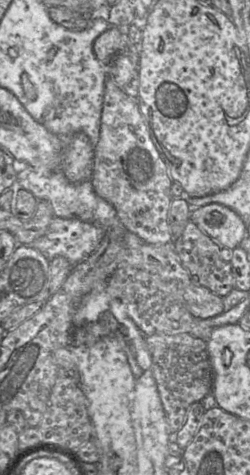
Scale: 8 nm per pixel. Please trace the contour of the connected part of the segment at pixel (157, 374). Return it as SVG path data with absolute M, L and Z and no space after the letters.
M154 334L145 336L145 343L152 360L152 372L155 378L166 421L171 434L176 434L183 426L188 408L200 402L208 394L212 394L213 372L210 364L206 341L191 334Z

